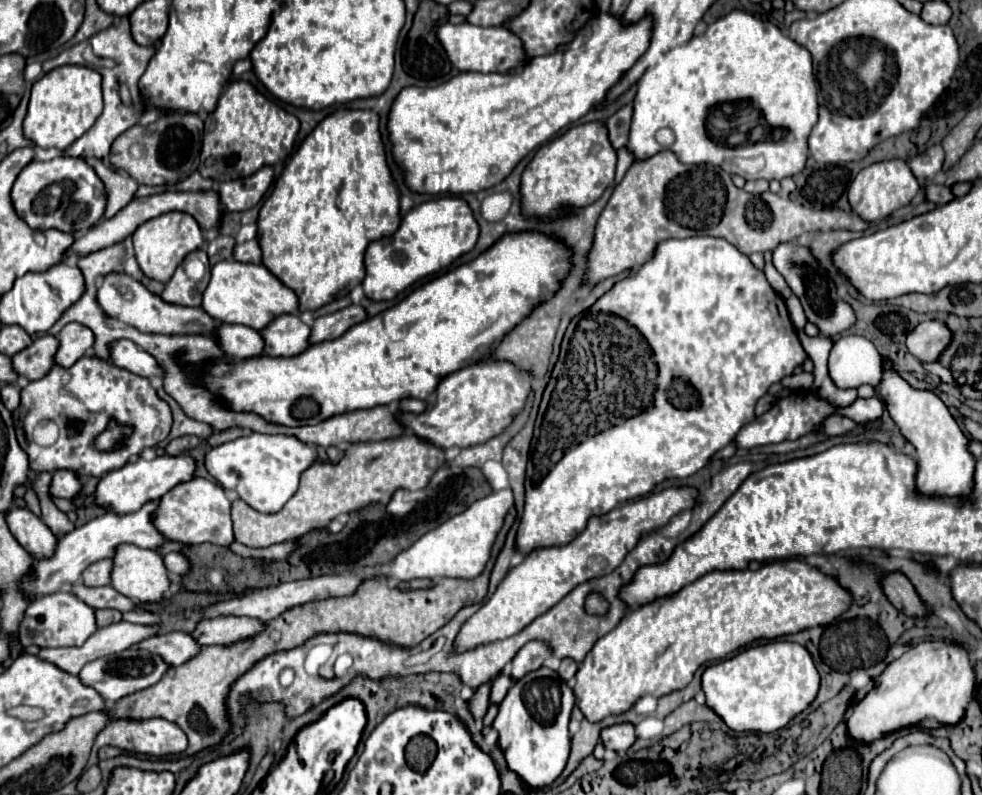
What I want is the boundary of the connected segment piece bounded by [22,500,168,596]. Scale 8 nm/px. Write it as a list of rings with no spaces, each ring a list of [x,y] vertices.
[[[150,500],[138,512],[130,512],[130,514],[106,512],[106,514],[90,520],[88,524],[74,528],[70,534],[60,538],[54,558],[48,558],[46,562],[34,562],[36,578],[26,578],[22,582],[22,588],[32,596],[46,596],[46,594],[58,592],[64,586],[74,584],[90,564],[102,560],[102,558],[112,558],[116,554],[118,546],[122,546],[122,544],[136,544],[140,548],[150,548],[150,550],[162,548],[164,544],[168,544],[168,540],[154,524],[158,504],[160,504],[158,500]]]

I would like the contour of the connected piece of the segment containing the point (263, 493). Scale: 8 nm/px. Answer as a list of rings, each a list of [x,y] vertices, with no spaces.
[[[256,432],[252,436],[216,446],[206,454],[206,468],[218,480],[218,484],[224,490],[234,490],[254,510],[266,514],[278,512],[294,496],[302,472],[314,462],[318,462],[318,452],[296,436],[286,434],[270,436]]]

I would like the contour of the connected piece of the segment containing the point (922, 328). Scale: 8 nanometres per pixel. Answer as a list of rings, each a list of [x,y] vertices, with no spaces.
[[[926,320],[920,322],[906,338],[908,350],[922,362],[938,360],[940,352],[950,342],[950,330],[944,322],[938,320]]]

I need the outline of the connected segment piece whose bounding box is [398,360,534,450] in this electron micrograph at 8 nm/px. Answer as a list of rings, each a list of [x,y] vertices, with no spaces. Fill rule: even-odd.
[[[486,360],[446,376],[438,384],[436,402],[432,402],[432,406],[428,406],[428,410],[420,416],[400,414],[398,418],[422,440],[428,440],[438,448],[476,446],[478,442],[488,442],[490,438],[502,434],[512,424],[512,420],[522,412],[522,389],[525,394],[533,379],[532,373],[522,372],[512,362]]]

